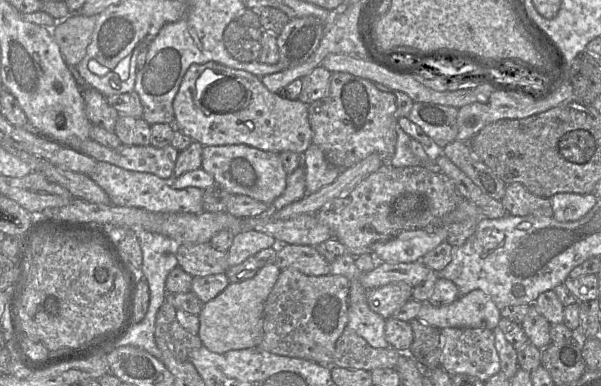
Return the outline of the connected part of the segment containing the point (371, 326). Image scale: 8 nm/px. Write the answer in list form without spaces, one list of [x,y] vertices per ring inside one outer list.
[[[348,295],[347,327],[362,337],[370,346],[389,347],[385,338],[385,322],[386,319],[370,309],[367,300],[349,303]]]

